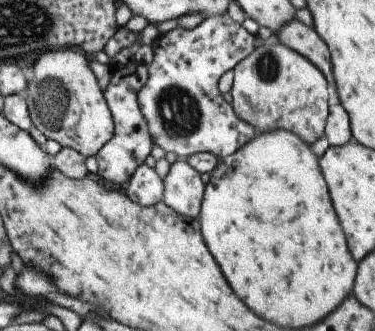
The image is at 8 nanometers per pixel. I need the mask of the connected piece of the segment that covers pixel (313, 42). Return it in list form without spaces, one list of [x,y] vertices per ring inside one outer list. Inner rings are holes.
[[[294,18],[284,27],[280,27],[272,39],[308,59],[325,77],[326,83],[334,82],[328,49],[322,39],[318,38],[313,27],[306,27]]]

